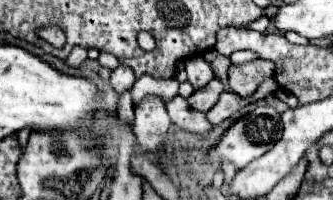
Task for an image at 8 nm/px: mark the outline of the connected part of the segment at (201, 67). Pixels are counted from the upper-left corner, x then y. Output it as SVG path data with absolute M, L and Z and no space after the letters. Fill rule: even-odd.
M199 56L197 58L189 58L185 62L185 70L187 70L189 82L191 82L193 88L203 88L213 78L211 66L205 60L201 60Z

